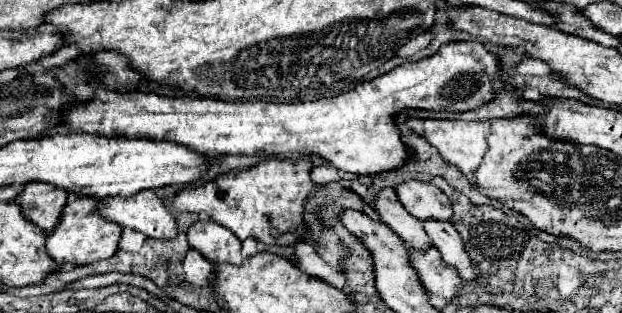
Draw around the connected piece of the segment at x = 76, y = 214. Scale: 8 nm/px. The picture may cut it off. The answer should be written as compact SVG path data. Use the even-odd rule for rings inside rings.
M84 196L66 204L60 224L46 238L46 250L58 264L68 264L68 262L92 264L104 258L112 258L114 252L118 250L120 236L122 236L122 226L104 220L98 212L98 202L90 196Z

